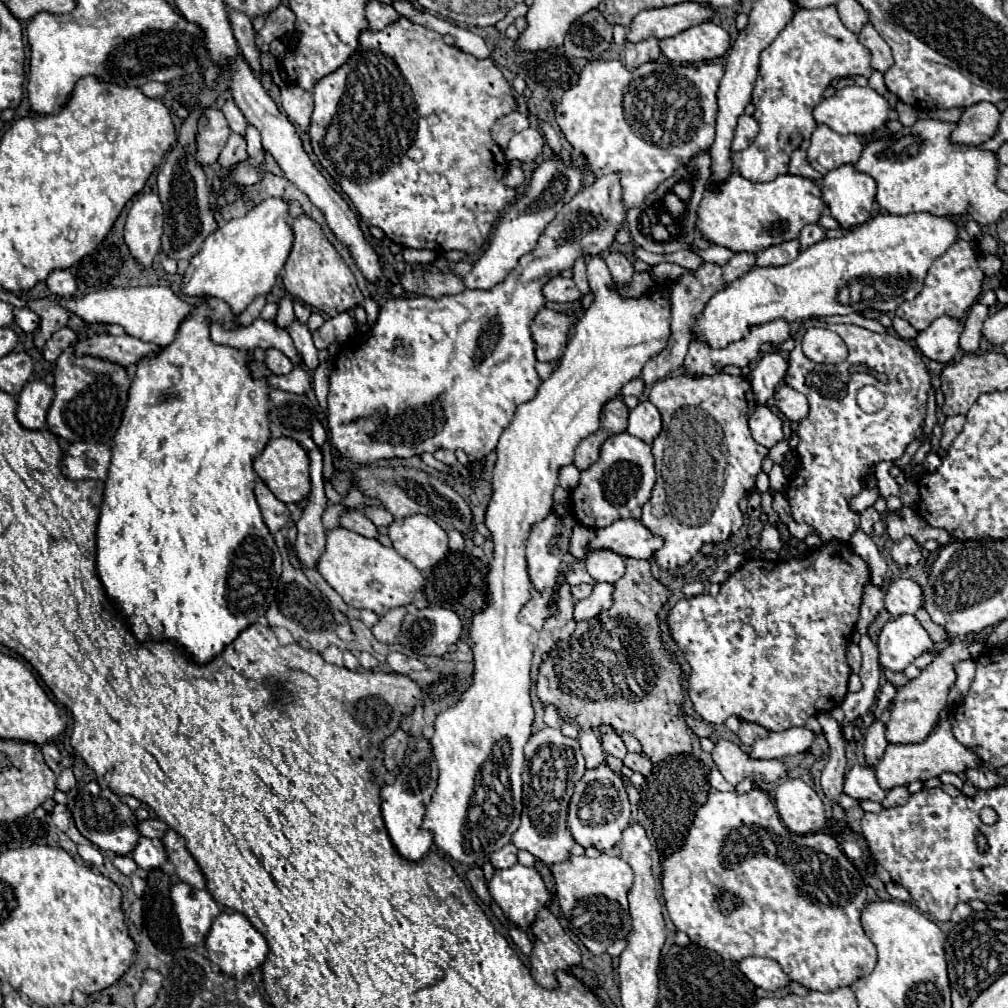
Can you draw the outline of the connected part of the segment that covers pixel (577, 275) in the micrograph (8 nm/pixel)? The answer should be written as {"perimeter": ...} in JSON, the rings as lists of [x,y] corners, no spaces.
{"perimeter":[[[578,258],[578,260],[574,262],[572,278],[574,278],[574,282],[576,282],[576,286],[580,288],[582,294],[588,294],[588,292],[590,292],[588,280],[586,280],[586,262],[584,262],[584,258]]]}

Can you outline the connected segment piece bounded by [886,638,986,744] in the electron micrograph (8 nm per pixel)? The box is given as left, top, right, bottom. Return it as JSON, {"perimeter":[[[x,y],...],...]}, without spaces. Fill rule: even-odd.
{"perimeter":[[[974,640],[974,642],[952,642],[948,644],[948,648],[944,652],[940,652],[936,656],[936,660],[914,680],[910,680],[908,684],[904,684],[892,704],[890,704],[890,720],[886,722],[886,738],[888,744],[916,744],[916,742],[924,742],[926,736],[934,730],[936,722],[938,722],[938,714],[940,710],[946,708],[948,702],[948,690],[950,686],[956,682],[956,674],[954,674],[954,662],[958,660],[976,660],[982,652],[986,650],[986,640]]]}

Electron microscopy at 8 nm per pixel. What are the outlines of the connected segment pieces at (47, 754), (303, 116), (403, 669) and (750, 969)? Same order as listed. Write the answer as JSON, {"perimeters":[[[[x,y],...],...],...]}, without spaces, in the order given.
{"perimeters":[[[[44,744],[44,746],[42,746],[42,754],[44,754],[44,760],[46,760],[46,764],[48,764],[50,768],[56,768],[58,762],[60,762],[60,758],[62,758],[56,744]]],[[[286,86],[282,88],[282,108],[288,114],[288,118],[300,126],[304,132],[308,132],[310,114],[312,114],[312,94],[298,88],[298,86]]],[[[392,652],[388,656],[388,666],[394,672],[398,672],[398,674],[410,674],[414,670],[420,670],[420,672],[426,670],[426,664],[424,662],[420,662],[418,658],[408,658],[408,656],[400,654],[400,652]]],[[[744,958],[738,966],[754,986],[764,988],[768,992],[784,988],[792,982],[788,974],[784,974],[782,966],[772,958]]]]}

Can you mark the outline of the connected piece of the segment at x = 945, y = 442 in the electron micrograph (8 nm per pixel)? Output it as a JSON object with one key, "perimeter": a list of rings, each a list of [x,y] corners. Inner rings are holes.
{"perimeter":[[[948,416],[944,426],[942,426],[942,440],[940,440],[940,450],[938,454],[944,456],[948,452],[948,446],[954,442],[954,438],[960,434],[966,418],[964,416]]]}

